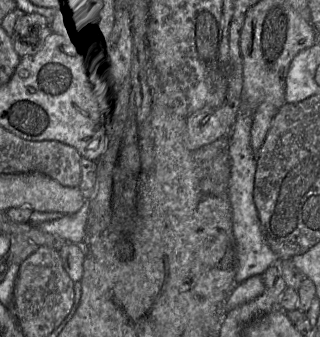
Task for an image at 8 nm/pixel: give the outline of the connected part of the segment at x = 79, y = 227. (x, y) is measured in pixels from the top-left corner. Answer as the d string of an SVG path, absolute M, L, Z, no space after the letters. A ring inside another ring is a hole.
M89 202L85 203L79 211L68 214L61 219L35 221L32 224L38 226L43 231L53 235L58 235L66 242L83 244L86 238L86 226L89 214Z

